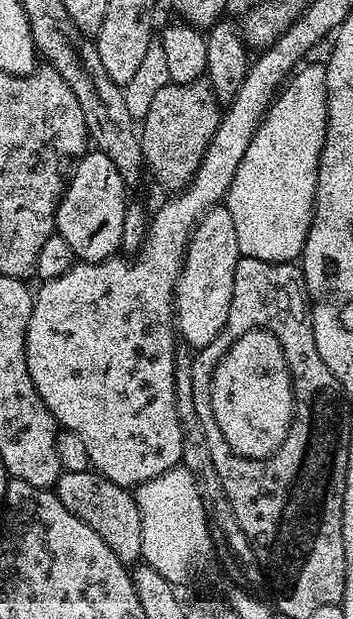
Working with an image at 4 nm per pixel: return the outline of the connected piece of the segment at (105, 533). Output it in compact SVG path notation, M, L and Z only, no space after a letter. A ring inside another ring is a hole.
M61 471L54 485L56 496L62 506L70 510L70 514L82 518L82 522L86 522L86 526L90 526L90 530L94 530L94 534L98 534L98 538L102 538L102 542L106 542L106 546L114 550L114 554L123 564L131 565L139 561L142 550L142 518L135 495L129 489L110 482L99 472L87 471Z

